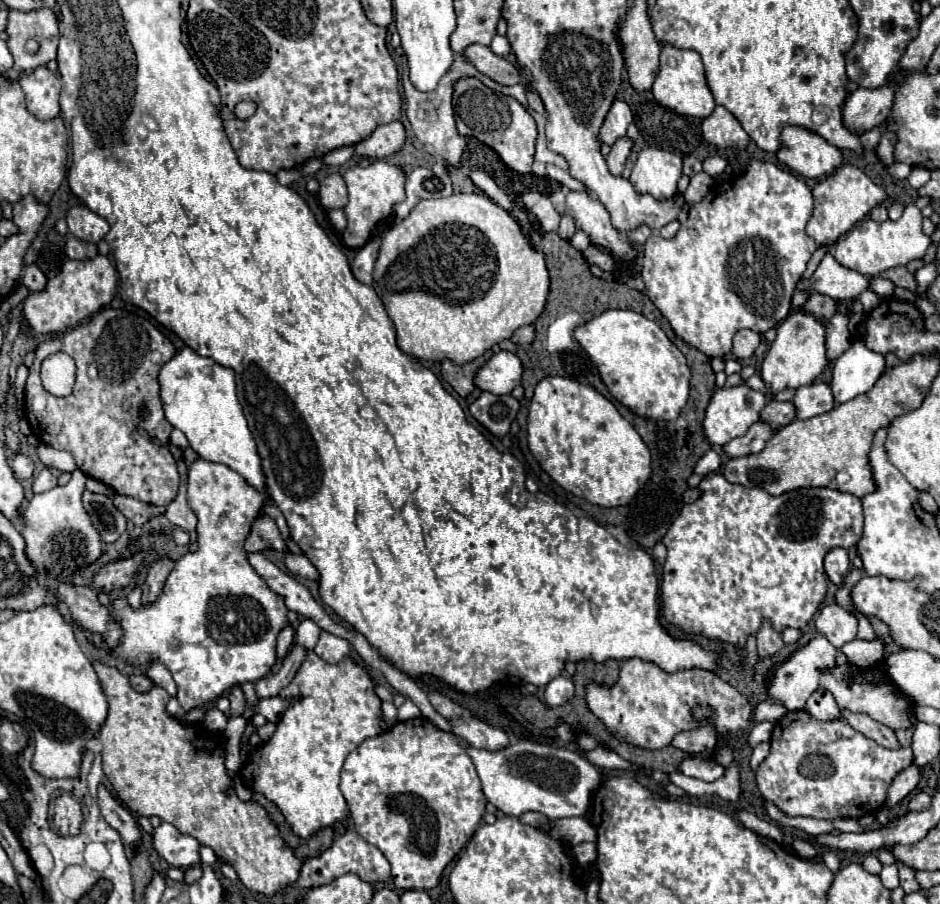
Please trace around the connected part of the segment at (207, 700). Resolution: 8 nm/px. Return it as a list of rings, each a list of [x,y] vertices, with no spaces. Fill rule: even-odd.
[[[199,458],[191,464],[187,474],[187,500],[199,518],[197,552],[187,552],[175,562],[175,568],[167,576],[165,586],[155,602],[141,604],[141,608],[133,610],[125,596],[113,598],[111,618],[119,624],[123,636],[119,644],[109,648],[107,652],[113,658],[137,668],[147,668],[153,660],[167,666],[179,688],[177,700],[189,712],[195,706],[209,710],[213,708],[213,700],[225,694],[225,690],[241,686],[243,682],[255,684],[259,678],[271,672],[277,662],[277,636],[283,628],[289,626],[289,610],[283,602],[283,596],[275,594],[245,558],[247,552],[243,548],[243,542],[251,532],[251,524],[261,508],[263,496],[255,488],[251,488],[239,474],[227,470],[227,466],[205,462]],[[173,640],[179,640],[179,644],[171,646]]]

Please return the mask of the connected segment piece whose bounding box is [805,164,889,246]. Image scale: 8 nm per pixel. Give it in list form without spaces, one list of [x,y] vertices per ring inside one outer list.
[[[841,166],[827,178],[819,180],[813,188],[813,198],[815,198],[815,208],[813,216],[809,218],[805,232],[821,246],[827,242],[837,242],[845,232],[849,232],[861,218],[865,218],[875,206],[883,204],[889,200],[889,194],[885,192],[883,186],[875,184],[869,176],[865,176],[859,168],[855,166]]]

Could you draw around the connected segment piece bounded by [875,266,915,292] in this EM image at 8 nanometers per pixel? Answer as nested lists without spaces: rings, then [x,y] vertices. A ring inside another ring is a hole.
[[[905,266],[885,270],[883,274],[879,274],[879,276],[875,276],[875,278],[887,278],[887,280],[895,282],[895,286],[901,286],[901,288],[907,288],[907,290],[915,292],[915,280],[913,280],[913,276],[909,274],[909,270],[907,270]]]

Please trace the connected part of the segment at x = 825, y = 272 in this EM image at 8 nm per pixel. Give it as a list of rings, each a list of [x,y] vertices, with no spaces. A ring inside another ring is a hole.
[[[827,254],[811,278],[801,278],[797,282],[799,292],[809,290],[809,286],[811,292],[827,294],[835,300],[851,300],[869,288],[869,278],[855,270],[843,268],[831,254]]]

